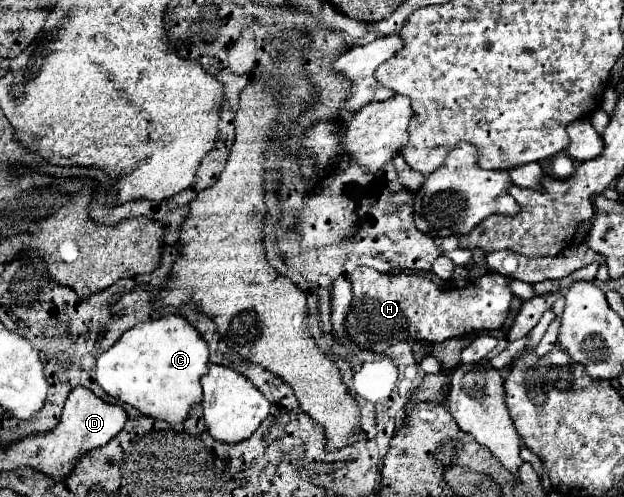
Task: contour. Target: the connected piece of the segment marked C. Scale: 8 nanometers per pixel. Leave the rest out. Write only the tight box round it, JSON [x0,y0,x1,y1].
[95,315,209,423]

